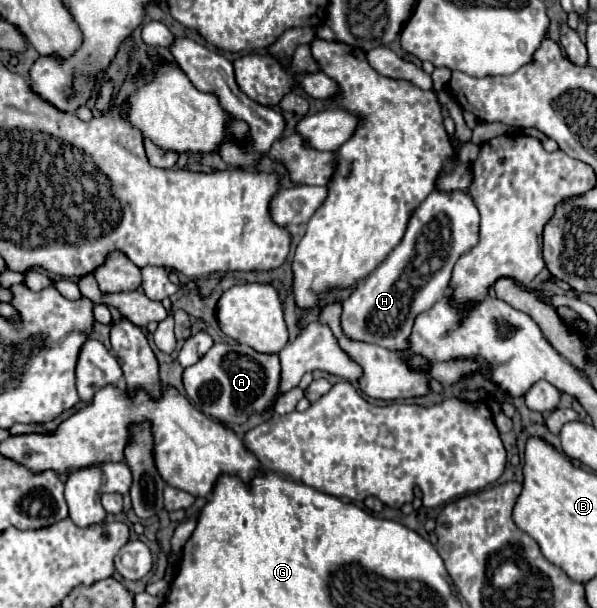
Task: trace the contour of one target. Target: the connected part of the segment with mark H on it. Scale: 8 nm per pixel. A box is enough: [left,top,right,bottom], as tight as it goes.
[340,191,480,351]

